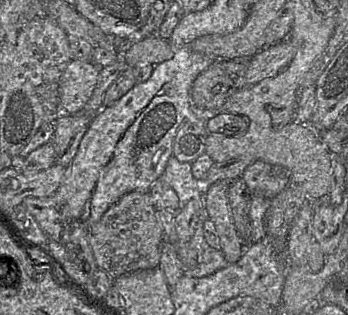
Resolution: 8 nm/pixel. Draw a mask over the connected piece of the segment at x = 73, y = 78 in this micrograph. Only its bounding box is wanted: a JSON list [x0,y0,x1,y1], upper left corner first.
[59,60,100,115]

